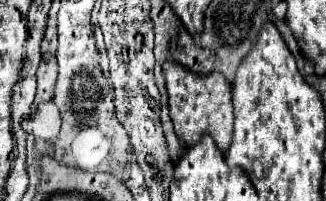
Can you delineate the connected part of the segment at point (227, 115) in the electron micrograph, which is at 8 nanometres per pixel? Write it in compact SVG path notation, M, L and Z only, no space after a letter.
M167 61L163 65L163 75L169 91L169 115L177 137L191 147L203 135L211 135L215 145L225 153L231 147L233 137L233 103L231 103L231 85L221 73L211 73L209 77L197 77L181 65Z

